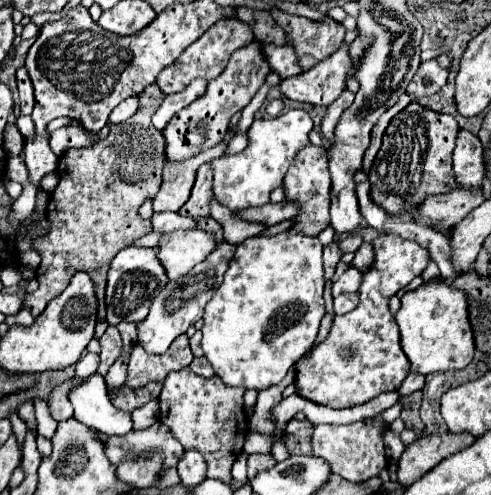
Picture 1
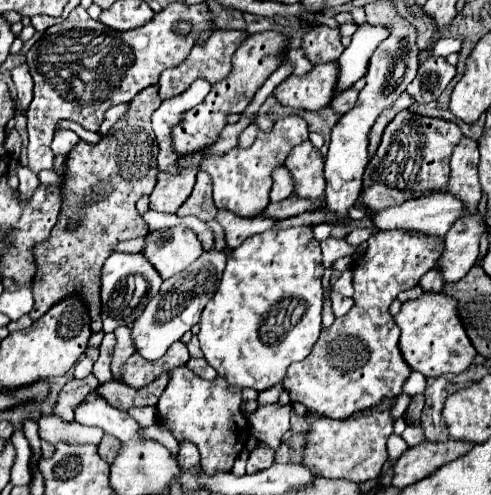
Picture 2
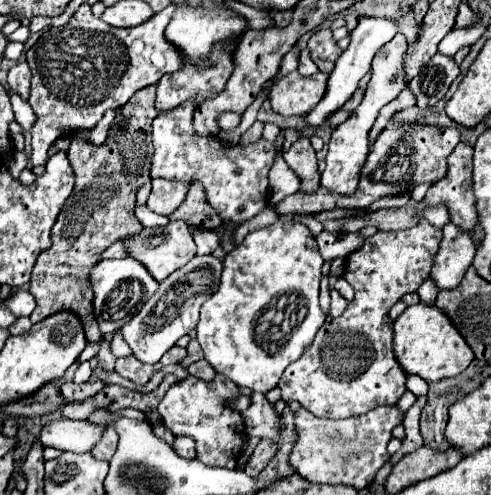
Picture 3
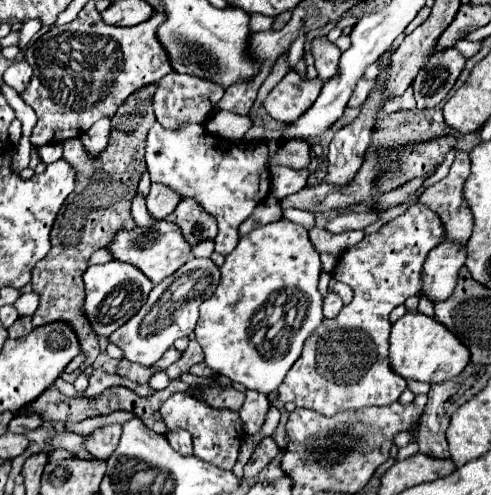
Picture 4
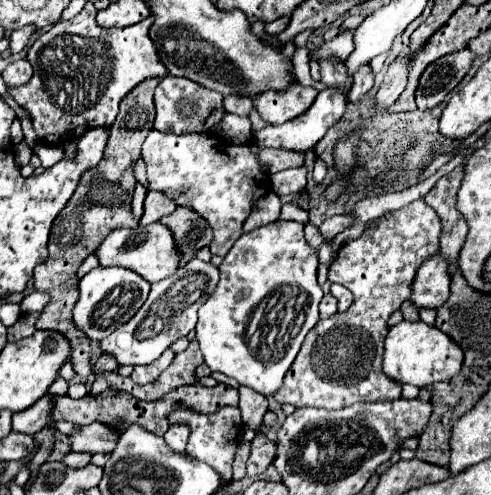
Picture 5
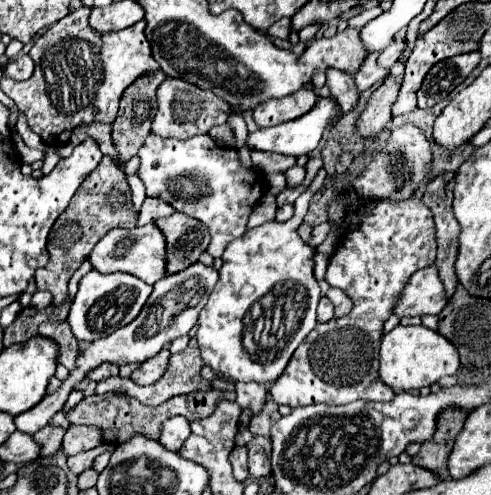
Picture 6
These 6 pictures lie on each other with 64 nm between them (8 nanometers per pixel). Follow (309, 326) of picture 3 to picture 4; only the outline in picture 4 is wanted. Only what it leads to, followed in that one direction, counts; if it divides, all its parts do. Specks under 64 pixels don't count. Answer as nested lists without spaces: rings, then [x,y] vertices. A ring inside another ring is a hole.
[[[286,218],[254,228],[250,234],[242,236],[236,250],[226,256],[220,268],[222,278],[216,292],[200,304],[200,318],[194,334],[204,350],[206,366],[212,368],[214,374],[224,374],[232,382],[244,384],[248,390],[262,394],[274,392],[300,356],[306,338],[324,320],[322,296],[318,292],[320,270],[320,254],[310,242],[308,230]]]

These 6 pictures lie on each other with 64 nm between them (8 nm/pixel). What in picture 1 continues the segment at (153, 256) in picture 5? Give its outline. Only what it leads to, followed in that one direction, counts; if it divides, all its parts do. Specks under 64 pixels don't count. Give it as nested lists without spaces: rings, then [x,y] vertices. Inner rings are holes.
[[[198,228],[166,232],[160,240],[160,260],[168,268],[170,280],[180,280],[186,276],[198,262],[202,262],[214,248],[216,236]]]

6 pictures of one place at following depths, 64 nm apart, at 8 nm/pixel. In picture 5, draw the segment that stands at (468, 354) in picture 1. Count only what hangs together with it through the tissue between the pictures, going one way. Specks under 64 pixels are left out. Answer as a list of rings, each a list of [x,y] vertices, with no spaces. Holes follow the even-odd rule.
[[[402,320],[390,328],[386,336],[386,352],[384,352],[384,372],[402,384],[414,384],[418,388],[430,386],[434,382],[448,380],[460,372],[464,364],[464,350],[442,330],[416,320]]]

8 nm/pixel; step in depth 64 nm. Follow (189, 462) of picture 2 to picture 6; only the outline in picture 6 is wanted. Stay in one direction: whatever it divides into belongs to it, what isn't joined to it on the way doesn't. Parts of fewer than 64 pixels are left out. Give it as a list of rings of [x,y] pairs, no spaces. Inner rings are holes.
[[[174,416],[172,420],[164,422],[160,444],[164,444],[168,450],[178,452],[188,436],[190,436],[190,422],[184,416]]]

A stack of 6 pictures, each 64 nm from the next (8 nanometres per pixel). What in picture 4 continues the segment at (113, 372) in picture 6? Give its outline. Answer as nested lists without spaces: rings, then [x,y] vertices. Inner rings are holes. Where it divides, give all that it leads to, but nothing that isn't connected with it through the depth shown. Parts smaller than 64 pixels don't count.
[[[150,84],[148,88],[140,88],[140,92],[134,92],[120,108],[118,112],[112,116],[112,134],[110,134],[110,142],[108,146],[102,150],[102,154],[98,156],[88,156],[86,154],[86,148],[82,146],[82,140],[80,138],[70,138],[70,140],[64,140],[62,146],[64,146],[64,160],[70,162],[70,166],[76,170],[76,190],[66,198],[66,202],[62,204],[60,212],[58,212],[58,218],[52,226],[52,232],[50,232],[50,242],[52,242],[52,248],[50,252],[40,260],[36,262],[34,270],[32,270],[32,290],[40,296],[40,306],[38,310],[34,312],[32,316],[32,324],[34,326],[40,326],[40,324],[48,324],[52,320],[64,320],[68,324],[72,324],[72,328],[76,328],[76,334],[80,336],[80,346],[82,346],[82,352],[86,352],[86,362],[82,364],[80,370],[88,368],[98,352],[100,352],[100,346],[98,346],[98,334],[92,330],[92,324],[88,322],[86,314],[84,314],[84,298],[86,298],[86,290],[84,290],[84,282],[82,282],[82,274],[86,272],[88,264],[90,264],[90,256],[108,246],[112,242],[112,238],[120,232],[120,230],[134,230],[136,228],[136,222],[134,218],[130,216],[130,204],[136,196],[136,188],[138,188],[138,182],[142,178],[142,174],[146,172],[146,162],[144,162],[144,154],[146,154],[146,136],[144,132],[148,132],[152,128],[152,124],[156,122],[154,118],[154,110],[152,110],[152,96],[156,92],[156,84]],[[100,176],[112,180],[112,182],[100,182]]]

